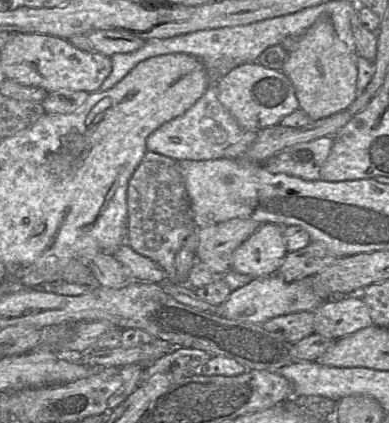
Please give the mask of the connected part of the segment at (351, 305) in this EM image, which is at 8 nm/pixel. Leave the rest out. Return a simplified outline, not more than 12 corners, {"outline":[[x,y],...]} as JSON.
{"outline":[[359,295],[325,300],[314,333],[333,340],[373,325]]}

